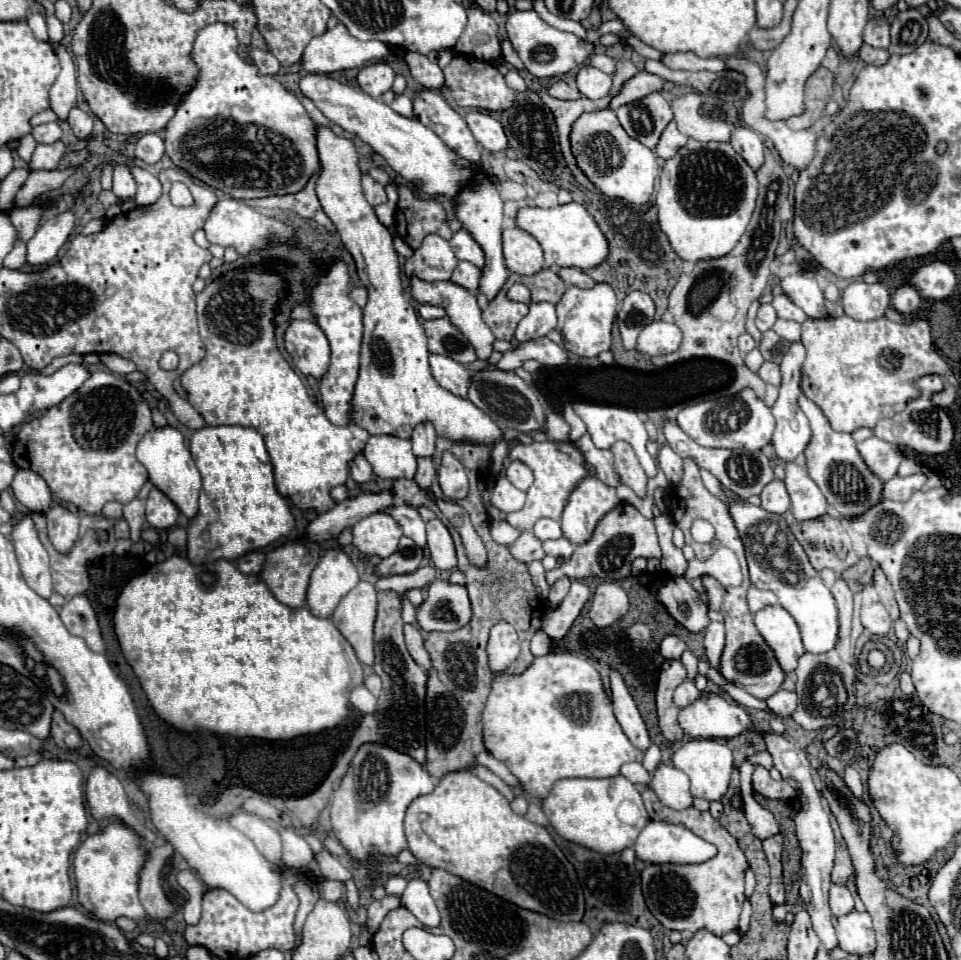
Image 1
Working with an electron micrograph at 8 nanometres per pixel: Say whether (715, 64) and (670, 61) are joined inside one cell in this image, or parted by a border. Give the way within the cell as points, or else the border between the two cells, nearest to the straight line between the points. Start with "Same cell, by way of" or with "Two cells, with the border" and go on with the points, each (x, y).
Same cell, by way of (692, 64)

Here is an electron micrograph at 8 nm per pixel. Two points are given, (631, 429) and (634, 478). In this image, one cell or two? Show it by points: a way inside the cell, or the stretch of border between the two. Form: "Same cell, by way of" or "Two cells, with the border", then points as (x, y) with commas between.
Two cells, with the border (609, 449), (616, 441), (624, 440), (630, 443), (649, 478)

